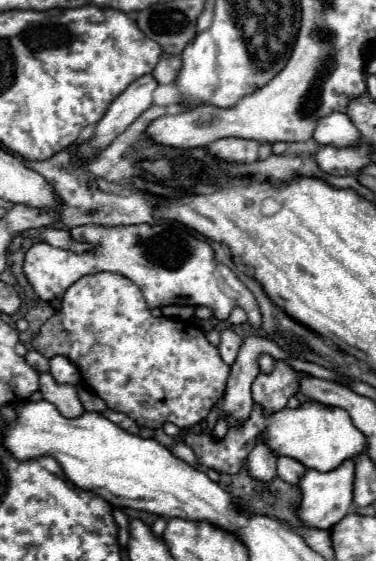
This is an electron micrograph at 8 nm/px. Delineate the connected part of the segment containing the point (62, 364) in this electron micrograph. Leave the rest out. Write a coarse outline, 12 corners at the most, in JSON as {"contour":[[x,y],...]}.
{"contour":[[64,355],[50,357],[50,373],[58,383],[78,385],[80,371]]}

